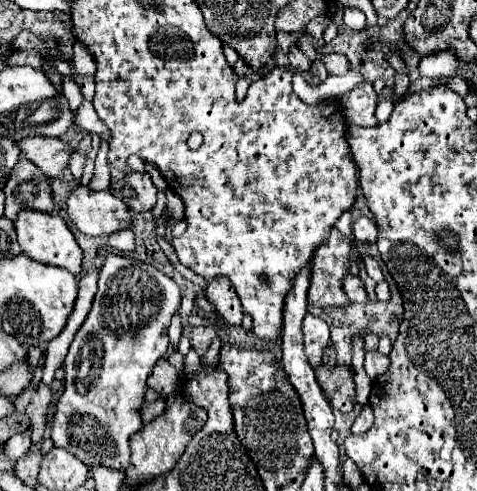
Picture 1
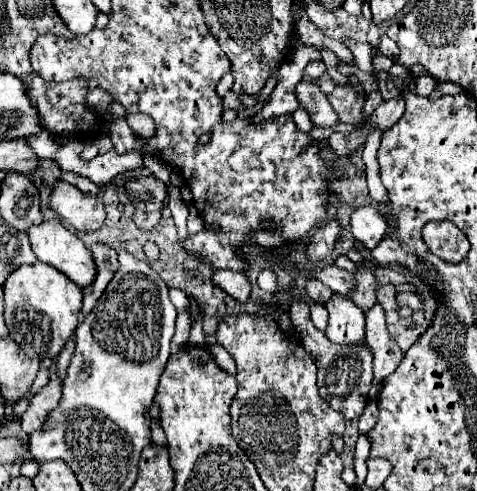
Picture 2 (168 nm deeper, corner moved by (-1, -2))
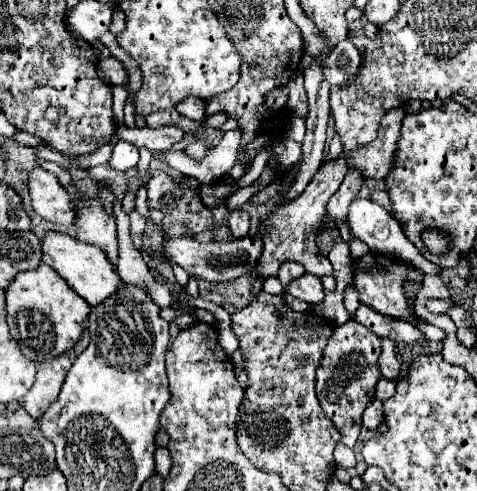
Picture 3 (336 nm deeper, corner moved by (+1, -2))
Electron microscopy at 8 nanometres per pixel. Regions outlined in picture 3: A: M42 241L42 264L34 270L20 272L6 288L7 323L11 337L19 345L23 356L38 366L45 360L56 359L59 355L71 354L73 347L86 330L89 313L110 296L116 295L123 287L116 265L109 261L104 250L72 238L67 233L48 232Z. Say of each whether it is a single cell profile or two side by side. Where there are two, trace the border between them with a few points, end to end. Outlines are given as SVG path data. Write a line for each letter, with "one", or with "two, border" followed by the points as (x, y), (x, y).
A: two, border (42, 263), (46, 263), (91, 307)

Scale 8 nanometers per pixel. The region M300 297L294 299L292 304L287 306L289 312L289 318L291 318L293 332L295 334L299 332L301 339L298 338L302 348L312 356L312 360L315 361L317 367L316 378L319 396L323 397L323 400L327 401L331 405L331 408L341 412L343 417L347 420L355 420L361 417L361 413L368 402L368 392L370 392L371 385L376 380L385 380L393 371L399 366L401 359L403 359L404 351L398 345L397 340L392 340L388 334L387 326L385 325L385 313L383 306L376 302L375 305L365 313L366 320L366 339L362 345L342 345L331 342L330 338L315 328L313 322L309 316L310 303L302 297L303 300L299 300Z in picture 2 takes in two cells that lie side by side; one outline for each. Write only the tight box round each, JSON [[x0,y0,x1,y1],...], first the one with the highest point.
[[287,297,374,420],[364,302,404,380]]

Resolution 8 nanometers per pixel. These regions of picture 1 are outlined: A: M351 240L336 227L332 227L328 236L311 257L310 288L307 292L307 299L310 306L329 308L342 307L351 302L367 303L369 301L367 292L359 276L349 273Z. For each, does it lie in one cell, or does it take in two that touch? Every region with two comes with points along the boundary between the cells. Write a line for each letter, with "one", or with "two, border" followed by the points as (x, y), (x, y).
A: two, border (348, 272), (342, 278), (341, 288), (349, 302)

